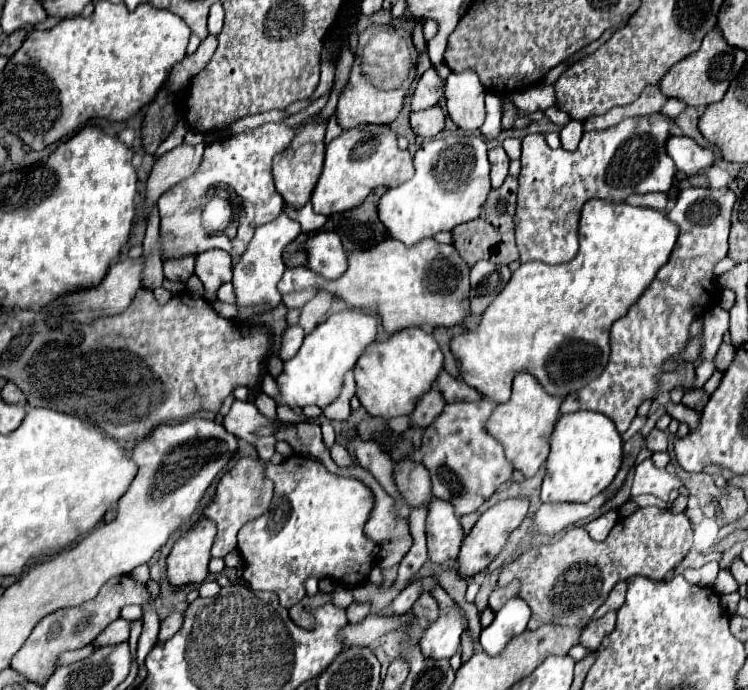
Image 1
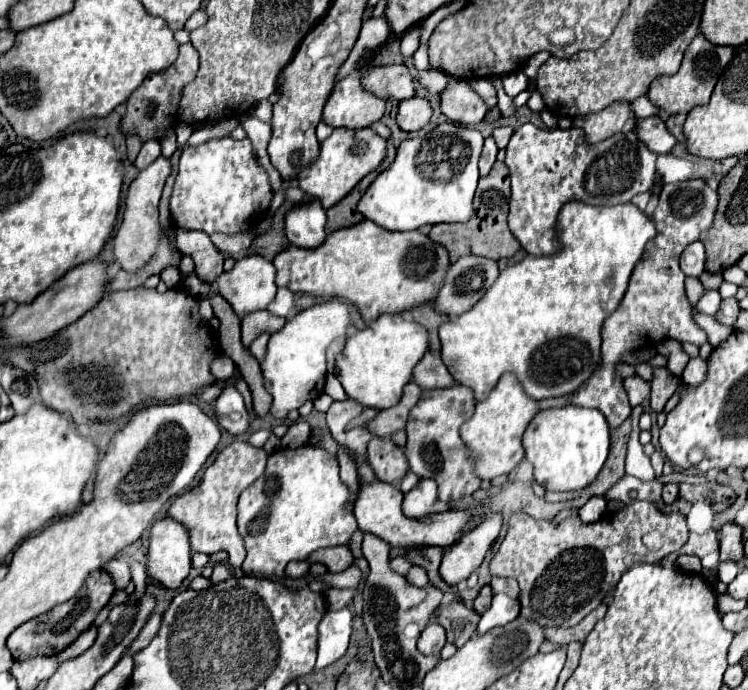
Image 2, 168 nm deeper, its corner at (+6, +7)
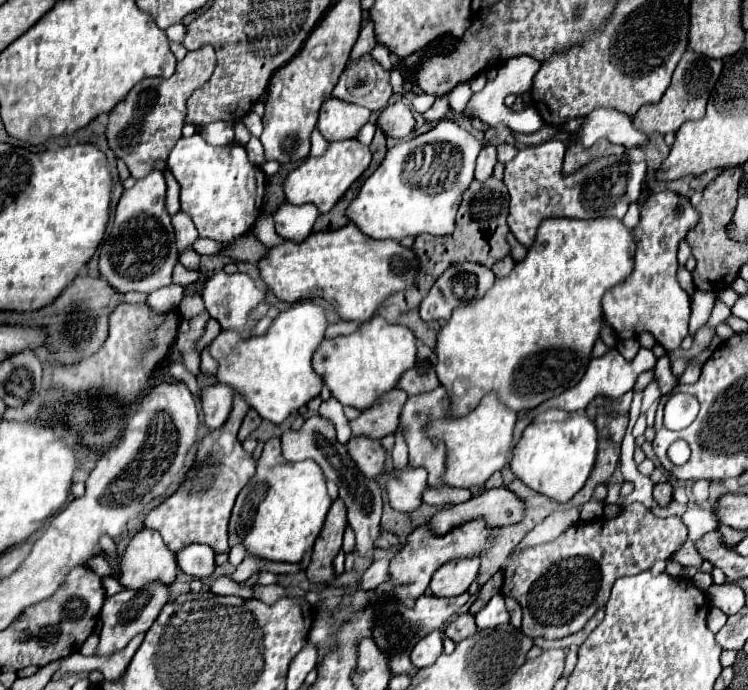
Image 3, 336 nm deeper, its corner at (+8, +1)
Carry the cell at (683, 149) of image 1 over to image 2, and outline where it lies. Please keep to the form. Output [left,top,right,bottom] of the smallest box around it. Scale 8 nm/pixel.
[636,115,676,155]

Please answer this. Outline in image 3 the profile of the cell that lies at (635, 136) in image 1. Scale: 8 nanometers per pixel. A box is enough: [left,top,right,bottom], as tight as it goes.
[504,139,646,249]

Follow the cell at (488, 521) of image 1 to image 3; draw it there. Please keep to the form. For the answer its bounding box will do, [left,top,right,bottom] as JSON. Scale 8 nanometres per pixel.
[430,555,480,597]

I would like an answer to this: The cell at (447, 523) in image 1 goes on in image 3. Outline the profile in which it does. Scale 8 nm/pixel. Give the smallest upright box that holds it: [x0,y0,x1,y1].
[388,467,426,513]

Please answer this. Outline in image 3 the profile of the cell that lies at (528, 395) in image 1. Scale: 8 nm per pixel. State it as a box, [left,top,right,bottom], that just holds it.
[428,393,518,487]

